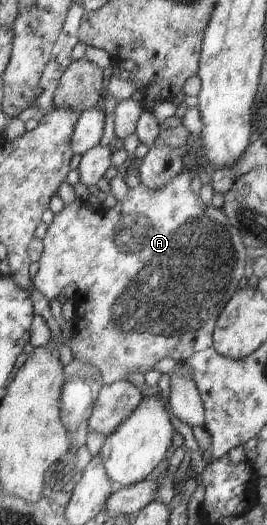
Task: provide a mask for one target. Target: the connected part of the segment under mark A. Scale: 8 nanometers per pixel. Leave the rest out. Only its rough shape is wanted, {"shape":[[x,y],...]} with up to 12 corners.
{"shape":[[187,166],[55,214],[75,298],[103,385],[214,345],[248,257]]}

